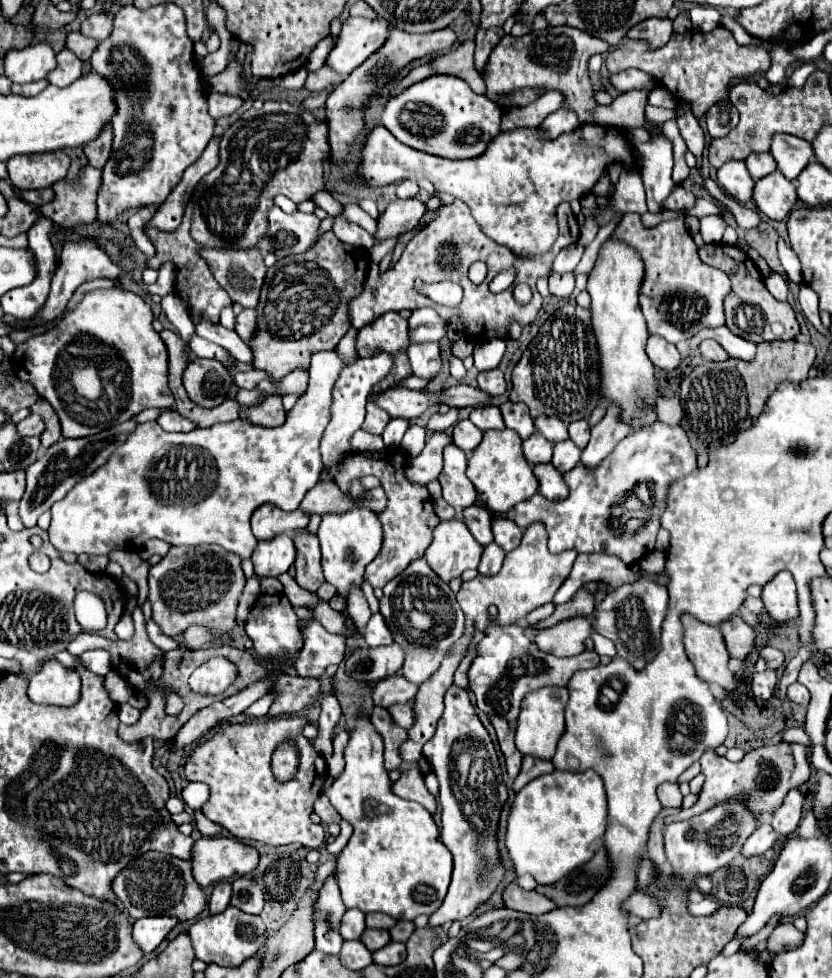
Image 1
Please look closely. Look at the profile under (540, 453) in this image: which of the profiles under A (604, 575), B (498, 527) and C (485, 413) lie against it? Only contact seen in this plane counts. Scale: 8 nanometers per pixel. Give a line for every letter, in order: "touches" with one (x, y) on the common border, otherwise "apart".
A: apart
B: apart
C: apart

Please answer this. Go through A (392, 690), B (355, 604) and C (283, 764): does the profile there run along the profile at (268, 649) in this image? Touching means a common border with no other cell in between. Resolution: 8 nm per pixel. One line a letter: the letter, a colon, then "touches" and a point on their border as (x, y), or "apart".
A: apart
B: apart
C: apart

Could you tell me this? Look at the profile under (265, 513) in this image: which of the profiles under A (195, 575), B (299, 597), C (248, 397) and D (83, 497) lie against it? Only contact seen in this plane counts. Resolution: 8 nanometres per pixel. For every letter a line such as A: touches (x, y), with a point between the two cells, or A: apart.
A: apart
B: apart
C: apart
D: touches (260, 506)

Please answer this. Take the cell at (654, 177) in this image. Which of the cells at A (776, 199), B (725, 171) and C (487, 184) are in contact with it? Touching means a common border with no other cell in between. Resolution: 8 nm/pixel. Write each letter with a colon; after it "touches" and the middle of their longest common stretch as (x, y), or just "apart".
A: apart
B: apart
C: touches (634, 153)

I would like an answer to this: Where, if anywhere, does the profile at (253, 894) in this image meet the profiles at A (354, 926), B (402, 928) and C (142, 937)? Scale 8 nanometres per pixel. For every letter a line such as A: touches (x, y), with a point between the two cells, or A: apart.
A: apart
B: apart
C: apart

